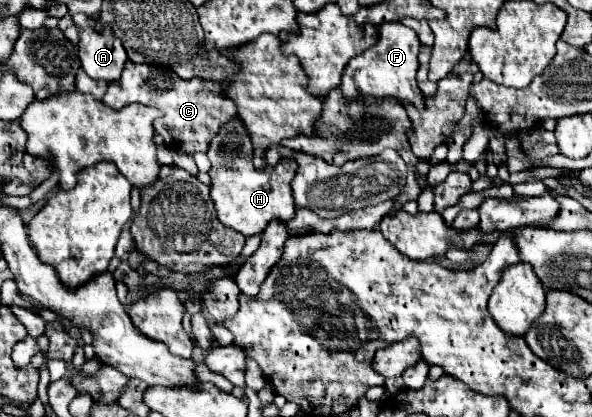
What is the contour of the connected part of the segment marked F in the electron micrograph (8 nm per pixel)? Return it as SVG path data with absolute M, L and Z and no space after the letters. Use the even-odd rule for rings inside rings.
M400 22L382 24L378 26L378 32L378 42L348 62L342 74L342 94L346 98L356 98L356 94L368 94L368 98L396 98L400 102L414 104L418 110L424 110L426 98L416 82L420 52L418 34Z

